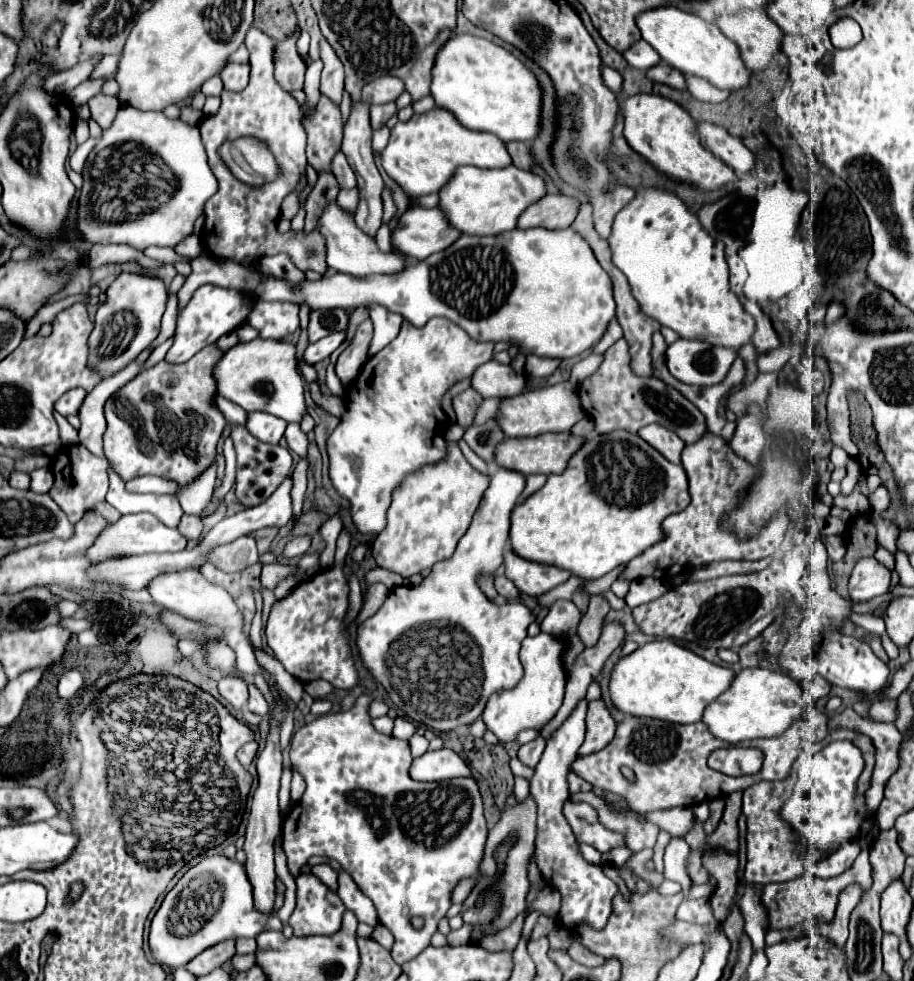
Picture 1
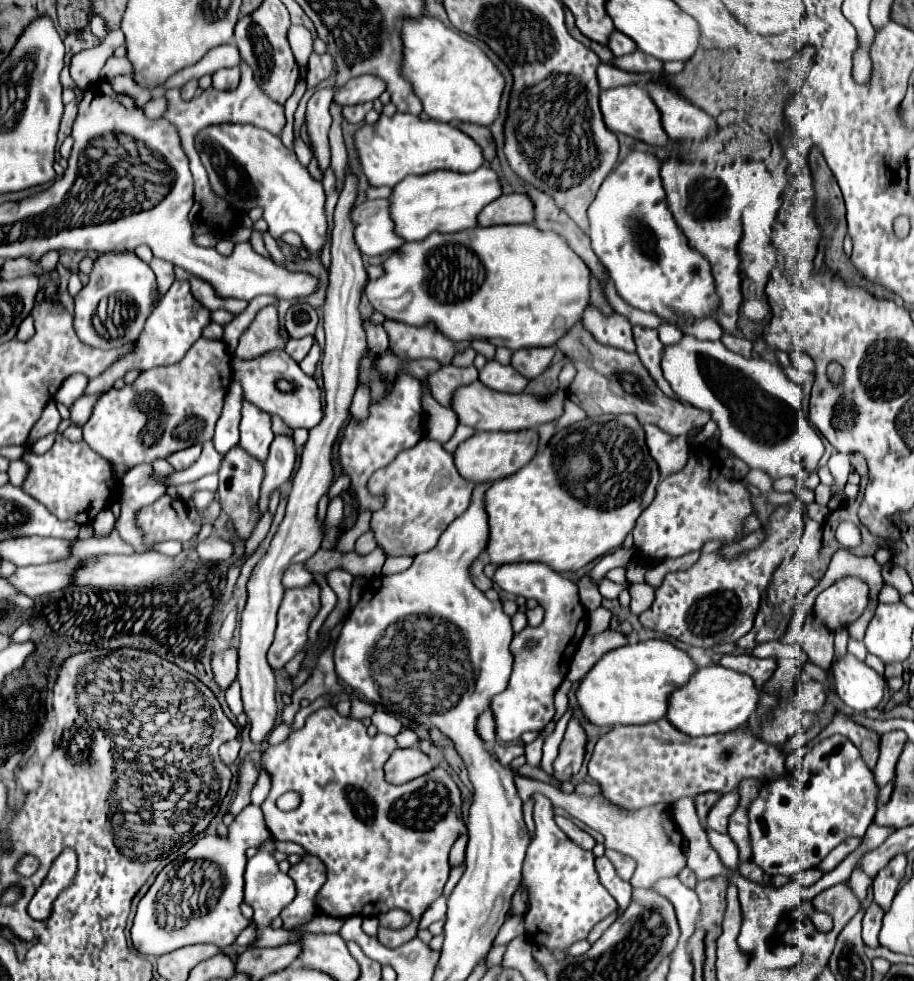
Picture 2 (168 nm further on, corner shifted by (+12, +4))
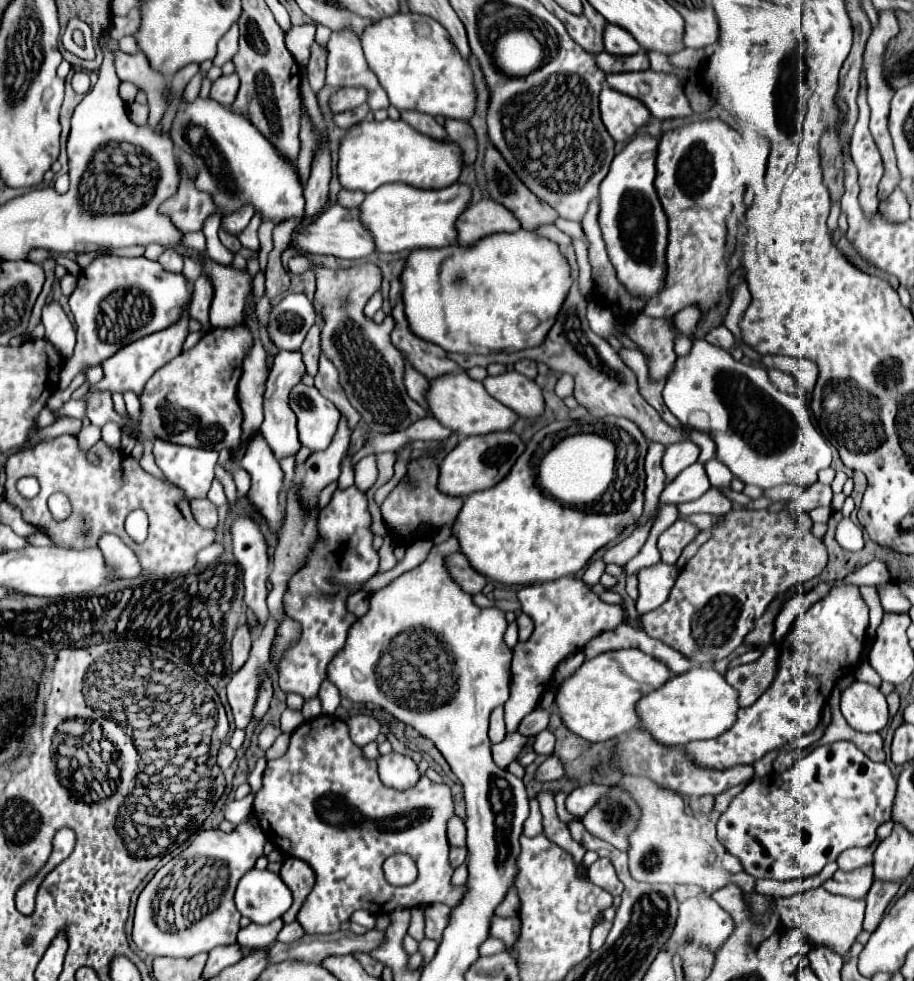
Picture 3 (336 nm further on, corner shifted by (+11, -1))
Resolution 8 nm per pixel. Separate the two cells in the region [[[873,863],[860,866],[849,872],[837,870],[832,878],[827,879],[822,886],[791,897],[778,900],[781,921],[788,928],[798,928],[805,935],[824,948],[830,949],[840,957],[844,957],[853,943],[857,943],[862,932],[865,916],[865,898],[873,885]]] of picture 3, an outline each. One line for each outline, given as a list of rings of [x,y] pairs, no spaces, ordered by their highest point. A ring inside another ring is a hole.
[[[870,863],[849,872],[838,869],[832,878],[827,879],[821,887],[835,895],[865,899],[874,880],[874,865]]]
[[[821,886],[778,900],[780,918],[785,926],[788,928],[797,927],[818,946],[830,949],[840,957],[844,957],[849,952],[853,943],[857,943],[858,936],[863,930],[865,906],[865,899],[835,895]]]

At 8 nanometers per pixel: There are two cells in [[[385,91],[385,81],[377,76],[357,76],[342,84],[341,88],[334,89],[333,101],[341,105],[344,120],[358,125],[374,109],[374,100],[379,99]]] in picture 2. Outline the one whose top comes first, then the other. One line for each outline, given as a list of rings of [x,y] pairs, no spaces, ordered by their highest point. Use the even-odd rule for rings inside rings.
[[[363,75],[351,78],[341,88],[334,89],[333,101],[341,107],[356,106],[379,99],[386,91],[385,81],[377,76]]]
[[[374,101],[362,102],[356,106],[342,107],[342,116],[344,120],[350,122],[350,124],[360,124],[364,122],[365,115],[368,114],[371,109],[374,109]]]

